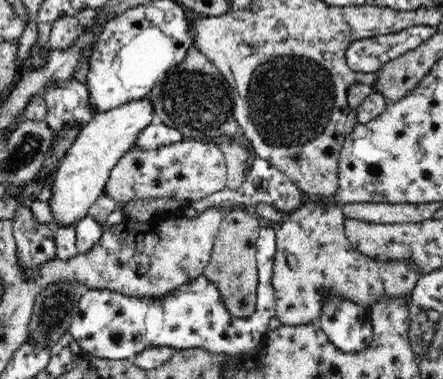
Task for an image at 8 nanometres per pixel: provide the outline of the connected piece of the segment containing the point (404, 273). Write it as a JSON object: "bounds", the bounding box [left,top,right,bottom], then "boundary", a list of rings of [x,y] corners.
{"bounds":[272,201,421,325],"boundary":[[[319,201],[300,206],[296,210],[285,214],[284,219],[277,223],[276,253],[273,262],[272,286],[276,295],[275,315],[285,325],[301,325],[317,321],[320,307],[327,294],[347,296],[351,300],[368,307],[380,296],[405,294],[409,296],[421,275],[421,268],[407,259],[397,261],[380,261],[372,259],[356,251],[344,232],[345,215],[340,205],[331,203],[328,206],[319,205]]]}

